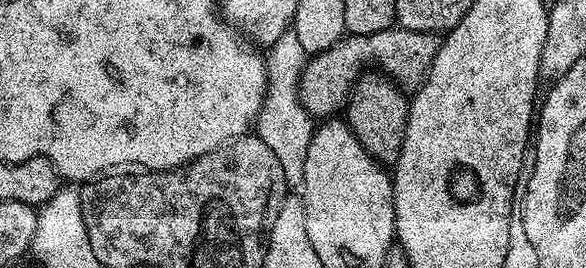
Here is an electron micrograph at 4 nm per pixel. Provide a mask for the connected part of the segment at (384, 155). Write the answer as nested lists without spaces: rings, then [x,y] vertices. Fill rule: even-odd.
[[[364,71],[352,87],[346,102],[346,120],[365,151],[385,167],[395,166],[406,139],[409,98],[396,82],[379,71]]]

